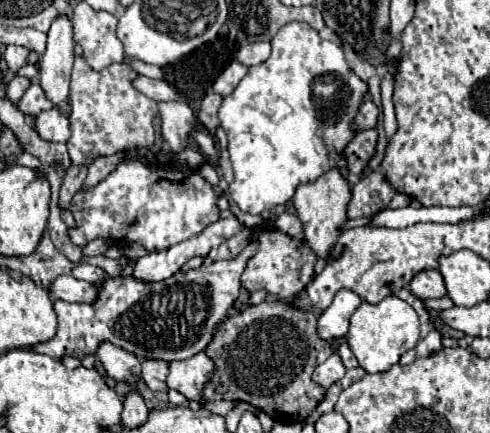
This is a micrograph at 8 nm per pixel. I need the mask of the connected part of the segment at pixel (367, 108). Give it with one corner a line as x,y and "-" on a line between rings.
368,97
362,105
360,105
360,113
356,117
356,127
358,129
372,129
378,123
378,113
380,109
374,105
374,101

